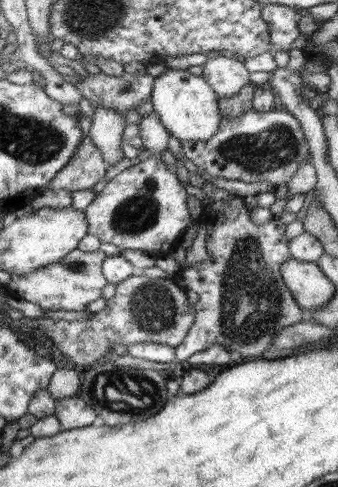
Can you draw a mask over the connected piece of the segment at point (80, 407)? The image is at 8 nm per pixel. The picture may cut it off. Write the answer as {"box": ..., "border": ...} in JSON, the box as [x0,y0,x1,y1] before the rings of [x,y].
{"box":[56,396,99,430],"border":[[[78,396],[56,401],[56,418],[63,430],[98,424],[99,418],[91,406]]]}

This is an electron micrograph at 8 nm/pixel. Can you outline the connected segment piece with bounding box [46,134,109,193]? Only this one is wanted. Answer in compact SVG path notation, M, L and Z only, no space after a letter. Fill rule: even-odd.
M85 134L77 150L73 152L73 158L61 168L46 187L52 190L62 188L72 193L76 190L88 190L104 179L108 167L109 164L101 150Z

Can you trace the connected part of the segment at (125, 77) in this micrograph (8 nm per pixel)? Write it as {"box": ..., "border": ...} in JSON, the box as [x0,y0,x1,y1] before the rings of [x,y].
{"box":[74,72,155,115],"border":[[[94,72],[90,73],[85,79],[79,79],[74,86],[82,97],[92,103],[93,107],[108,107],[124,115],[128,110],[135,109],[136,106],[151,99],[154,79],[155,77],[149,73],[134,75],[124,72],[120,76],[110,76],[103,72]]]}

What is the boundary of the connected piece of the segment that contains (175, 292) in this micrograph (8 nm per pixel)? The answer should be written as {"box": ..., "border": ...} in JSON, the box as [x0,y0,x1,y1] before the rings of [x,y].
{"box":[38,271,195,366],"border":[[[139,271],[115,287],[115,295],[107,300],[105,308],[87,321],[38,317],[38,328],[70,362],[78,366],[97,363],[112,351],[114,344],[156,343],[175,347],[184,342],[195,323],[194,308],[186,300],[186,292],[172,282],[172,277],[149,278]]]}

